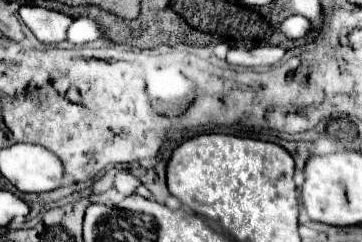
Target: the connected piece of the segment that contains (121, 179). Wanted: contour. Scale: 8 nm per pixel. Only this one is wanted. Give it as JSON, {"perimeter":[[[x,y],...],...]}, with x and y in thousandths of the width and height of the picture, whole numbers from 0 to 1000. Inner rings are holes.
{"perimeter":[[[323,715],[318,723],[318,781],[329,789],[329,798],[340,798],[340,806],[362,806],[362,798],[373,798],[373,789],[384,789],[384,806],[395,806],[395,814],[423,814],[401,773],[395,773],[395,756],[384,748],[384,740],[373,740],[367,723],[356,723],[356,715]]]}

